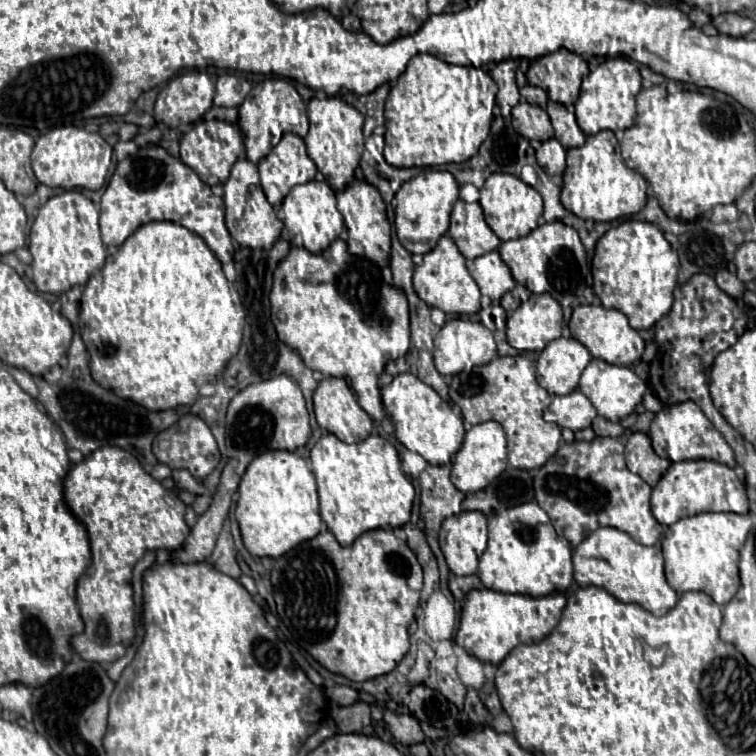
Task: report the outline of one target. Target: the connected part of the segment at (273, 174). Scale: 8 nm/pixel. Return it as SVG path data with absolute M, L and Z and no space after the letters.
M285 134L257 166L261 186L273 208L283 202L293 186L305 184L317 174L317 166L309 158L303 138L297 134Z

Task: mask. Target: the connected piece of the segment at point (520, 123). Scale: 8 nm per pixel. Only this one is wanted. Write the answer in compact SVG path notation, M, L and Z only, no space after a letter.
M519 102L511 114L513 114L513 128L527 140L545 142L545 140L553 138L551 120L541 106L533 106L529 102Z

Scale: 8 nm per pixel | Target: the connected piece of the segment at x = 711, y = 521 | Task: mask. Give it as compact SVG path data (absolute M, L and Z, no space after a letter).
M705 512L671 524L661 540L669 586L679 594L699 590L709 594L717 604L727 604L739 588L739 548L743 546L749 530L751 518L731 512Z

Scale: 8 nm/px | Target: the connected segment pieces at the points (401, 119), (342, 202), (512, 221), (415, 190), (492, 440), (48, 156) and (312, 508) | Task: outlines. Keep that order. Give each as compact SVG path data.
M431 54L413 56L385 102L385 160L397 168L469 160L490 132L495 94L497 86L482 68L453 66Z
M353 180L351 184L347 184L341 192L337 194L337 208L345 218L345 226L349 232L349 252L355 256L365 256L369 260L373 260L379 266L387 266L389 264L389 242L391 242L391 226L387 222L385 216L385 202L379 194L379 190L369 184L367 180Z
M497 172L491 174L483 188L481 188L481 198L479 204L485 212L485 220L491 226L491 230L505 242L505 240L513 240L513 238L521 238L525 234L529 234L531 230L537 228L537 220L543 214L543 200L541 194L531 188L529 184L525 184L523 180L519 180L513 174L505 174L505 172Z
M427 170L405 182L395 194L395 230L405 250L411 254L427 254L433 250L437 240L449 230L449 216L457 198L459 184L453 174L445 170Z
M483 422L473 426L463 440L463 446L455 454L451 468L451 482L465 494L483 490L491 480L495 480L507 468L507 442L505 432L499 422Z
M74 125L51 128L43 134L33 148L31 164L38 183L51 188L85 188L99 190L112 164L113 147L109 146L97 132L87 132Z
M267 450L253 458L239 482L239 500L235 518L243 544L253 556L279 558L293 546L315 538L323 526L315 476L307 460L285 450Z

